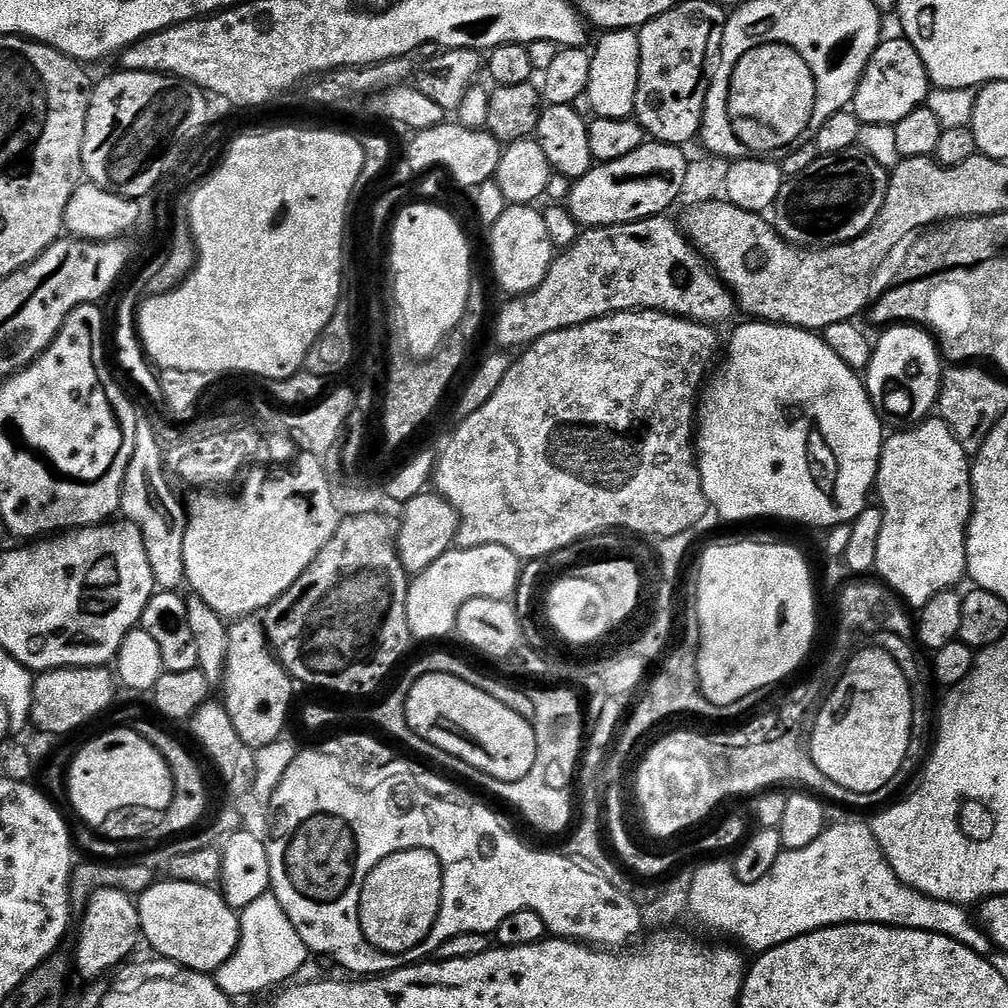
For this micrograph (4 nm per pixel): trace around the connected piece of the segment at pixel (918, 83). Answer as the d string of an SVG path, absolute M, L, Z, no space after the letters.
M884 38L874 50L874 54L862 74L850 108L860 119L861 125L887 124L895 126L927 101L929 91L928 71L918 50L914 50L911 42L903 38L897 38L897 40Z

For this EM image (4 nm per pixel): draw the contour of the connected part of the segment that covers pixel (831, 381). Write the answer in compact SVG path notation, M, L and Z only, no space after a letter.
M744 323L748 324L742 325L728 344L728 357L725 358L720 373L716 377L713 375L707 381L698 400L700 429L699 426L695 429L694 447L700 466L702 490L709 505L724 520L760 520L763 516L769 516L772 520L789 520L792 524L809 524L812 528L822 528L822 530L859 521L870 504L868 492L870 496L876 482L876 471L880 465L880 452L884 448L886 439L885 421L877 405L872 403L865 381L850 366L846 366L846 362L842 362L842 358L838 358L834 350L830 350L823 335L808 332L805 328L792 328L789 324Z

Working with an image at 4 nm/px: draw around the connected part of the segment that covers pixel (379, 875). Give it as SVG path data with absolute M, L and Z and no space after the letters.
M415 848L399 851L398 854L390 854L389 858L384 858L367 875L360 895L360 925L368 944L380 952L396 956L407 955L412 950L417 951L436 924L443 894L444 870L441 860L433 851Z

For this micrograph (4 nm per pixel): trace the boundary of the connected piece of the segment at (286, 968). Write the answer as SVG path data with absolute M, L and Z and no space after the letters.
M274 895L250 902L239 913L240 941L234 954L215 973L216 985L230 998L252 996L268 988L268 972L300 972L310 959L308 947Z

